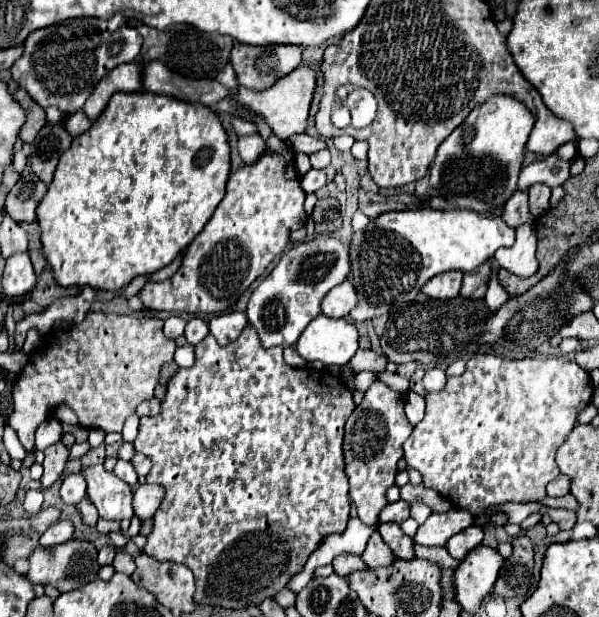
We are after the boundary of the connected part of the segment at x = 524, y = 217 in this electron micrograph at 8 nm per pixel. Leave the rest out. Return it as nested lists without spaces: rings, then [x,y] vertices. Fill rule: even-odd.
[[[517,189],[513,199],[509,199],[509,203],[505,203],[505,213],[503,219],[507,223],[511,223],[511,227],[519,227],[523,223],[531,223],[535,217],[529,211],[529,203],[527,203],[527,191]]]

